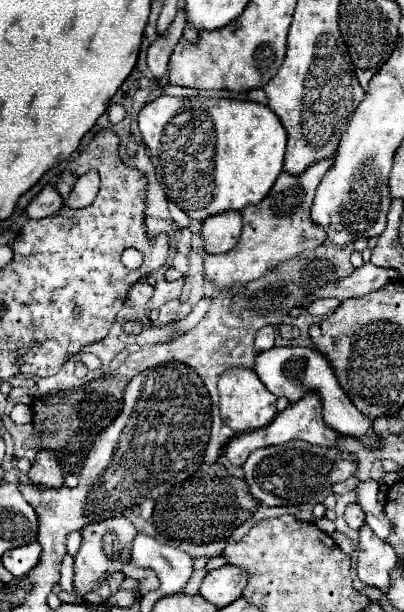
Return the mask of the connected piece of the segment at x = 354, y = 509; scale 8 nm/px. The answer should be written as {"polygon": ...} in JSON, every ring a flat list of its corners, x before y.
{"polygon":[[348,504,346,512,344,512,344,520,348,522,350,528,360,530,360,526,364,524,364,512,362,512,362,508,358,504]]}

